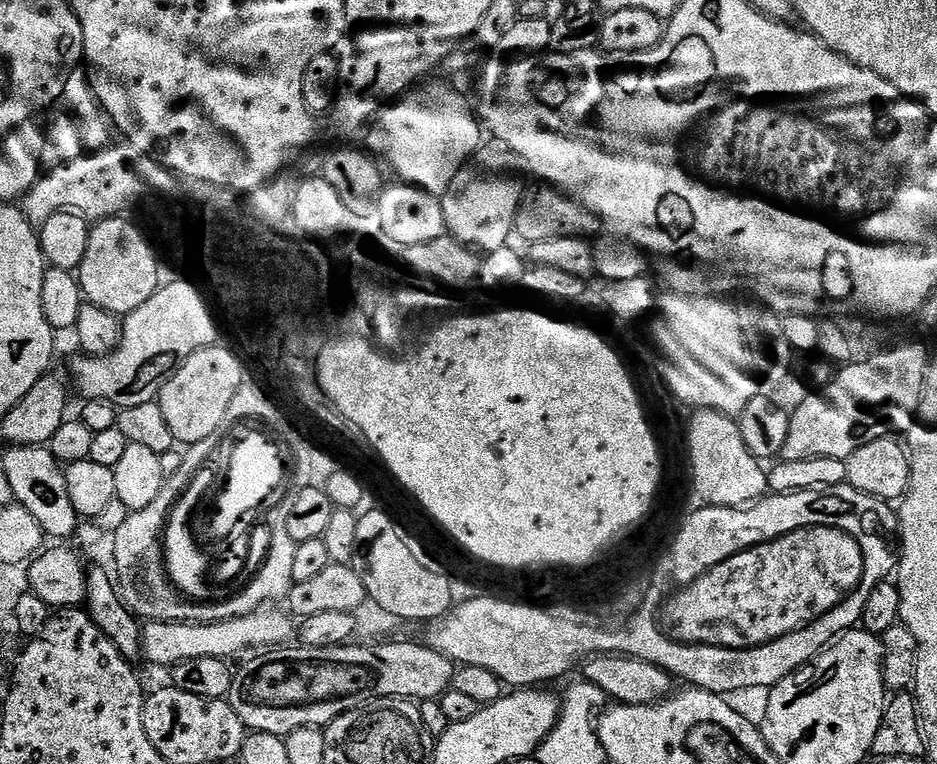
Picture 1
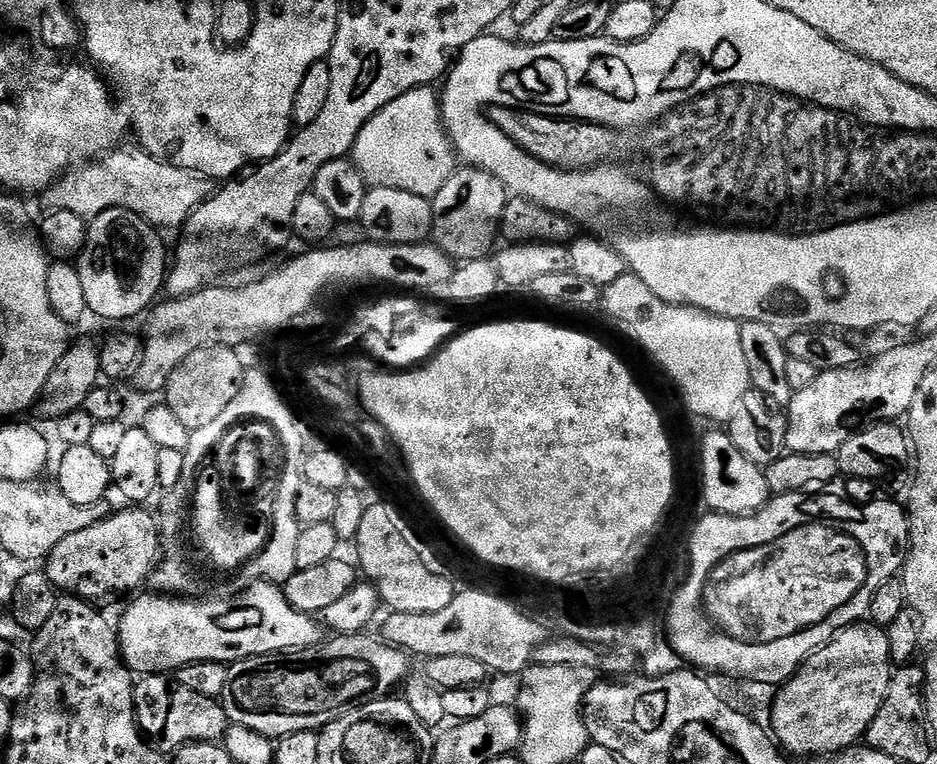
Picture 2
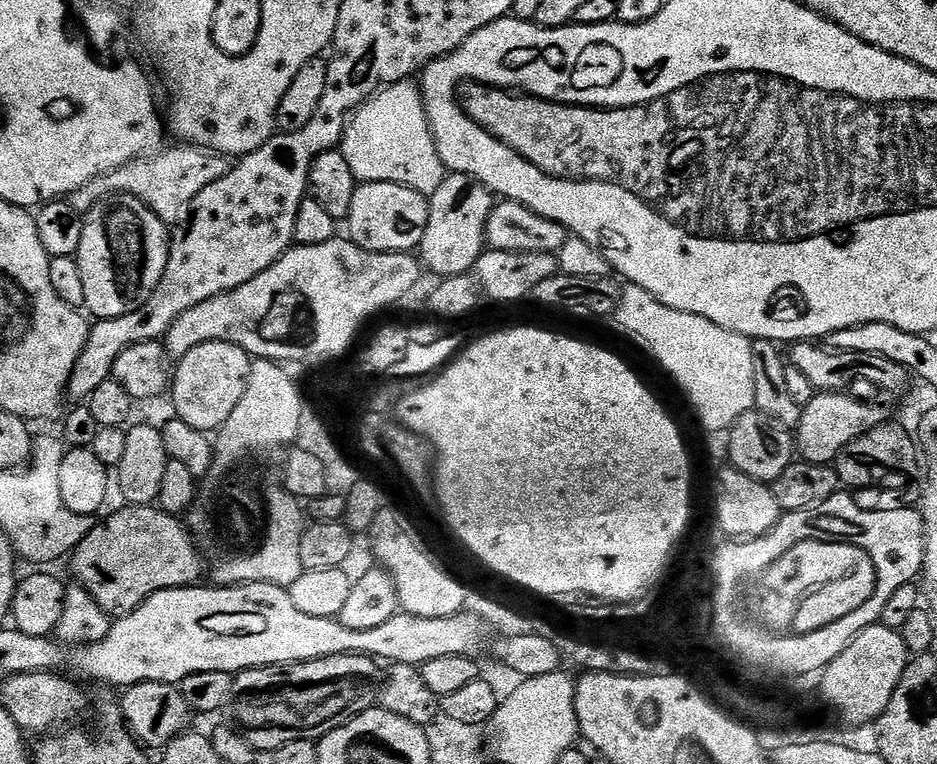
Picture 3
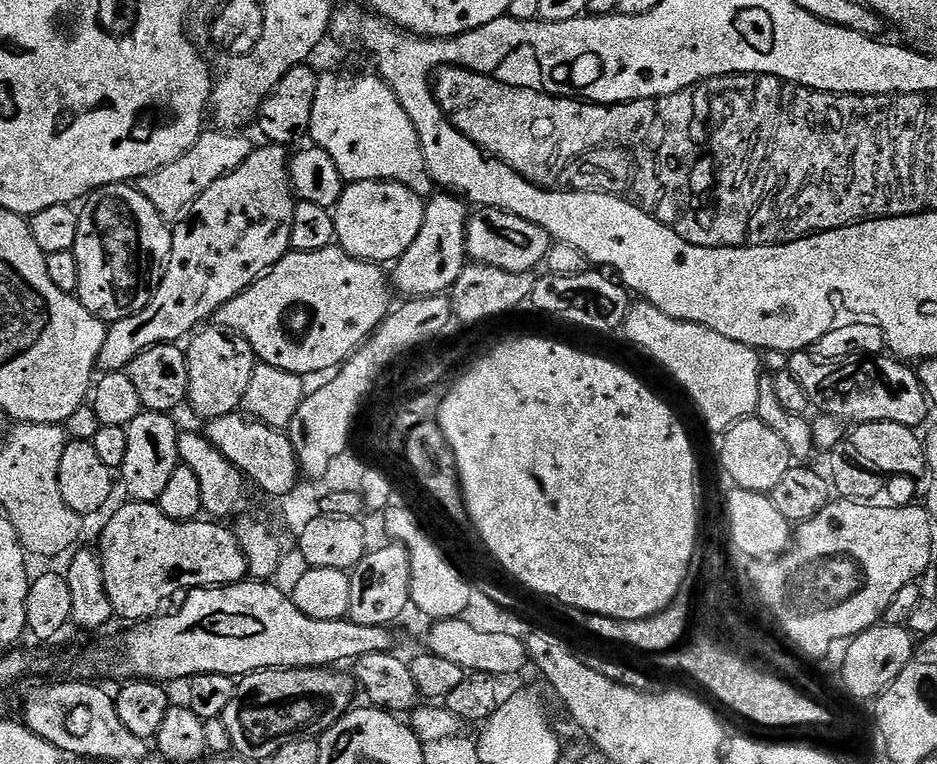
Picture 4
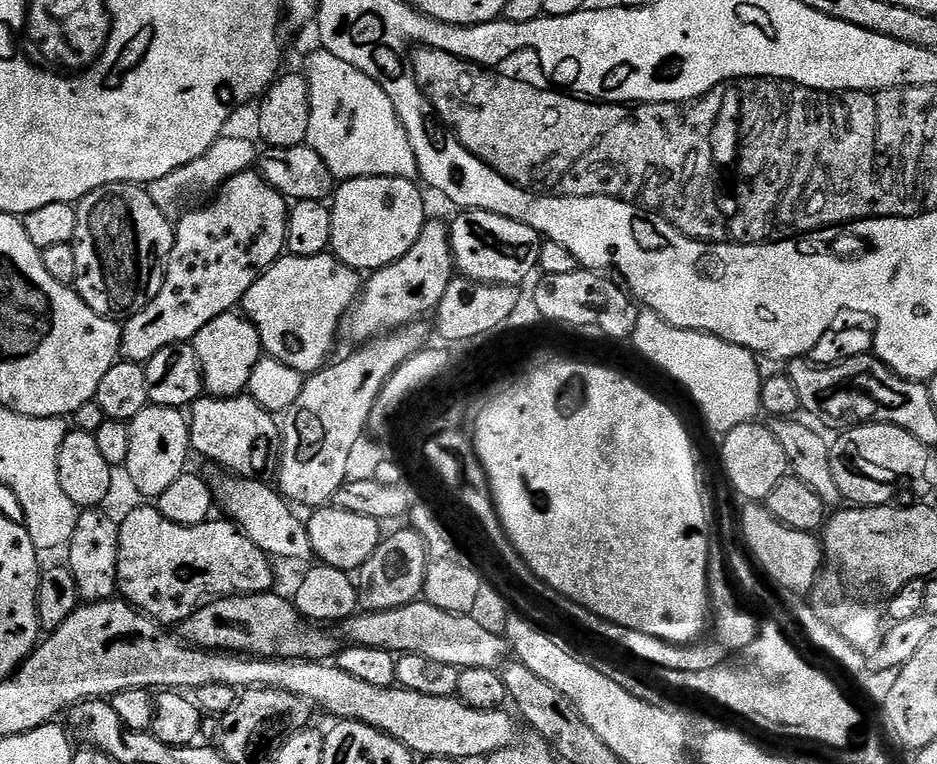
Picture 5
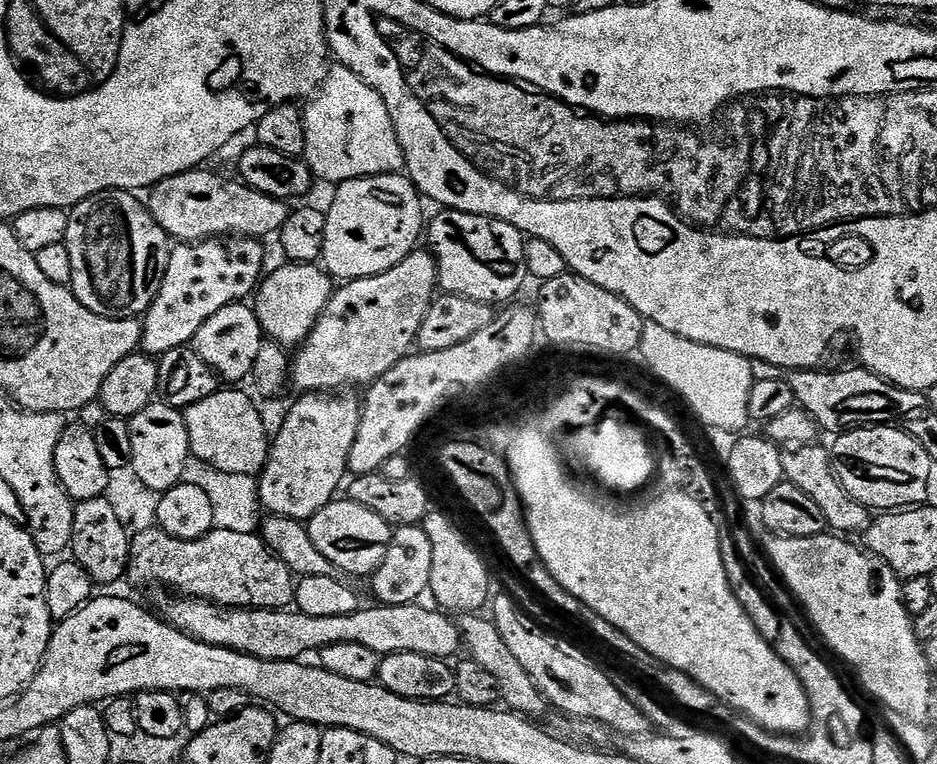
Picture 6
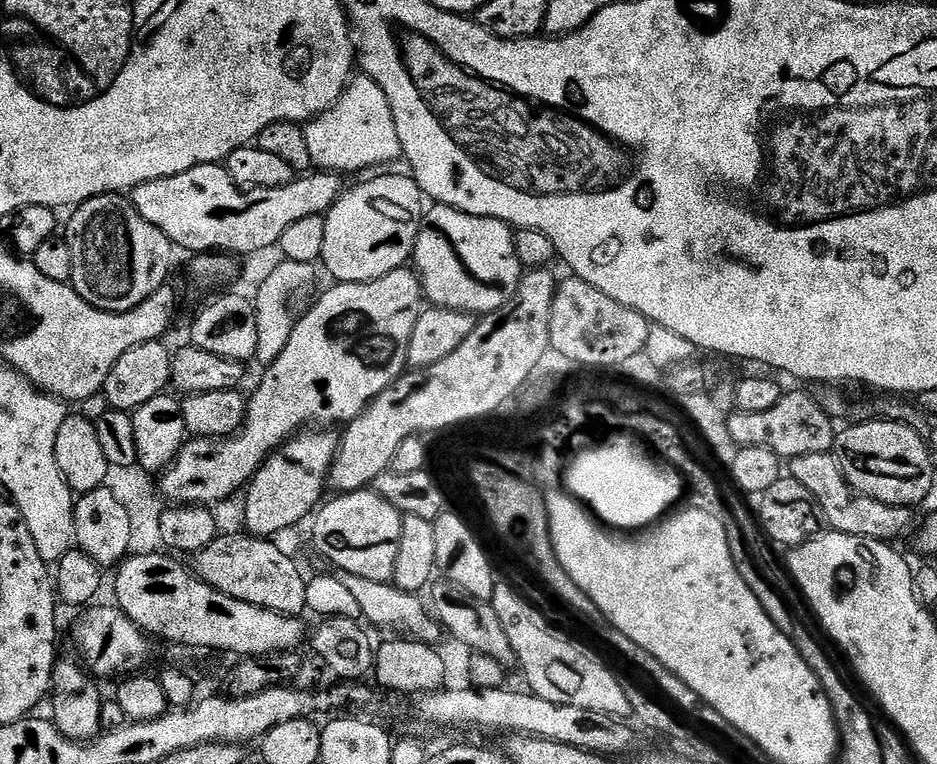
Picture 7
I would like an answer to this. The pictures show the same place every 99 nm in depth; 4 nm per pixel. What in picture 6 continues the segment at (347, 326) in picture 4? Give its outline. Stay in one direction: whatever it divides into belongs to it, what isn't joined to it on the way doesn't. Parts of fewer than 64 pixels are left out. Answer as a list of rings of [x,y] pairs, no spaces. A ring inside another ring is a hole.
[[[284,262],[281,265],[281,268],[276,268],[273,272],[271,269],[261,279],[254,296],[254,307],[265,337],[273,344],[296,350],[314,330],[318,318],[332,299],[334,280],[319,263]]]

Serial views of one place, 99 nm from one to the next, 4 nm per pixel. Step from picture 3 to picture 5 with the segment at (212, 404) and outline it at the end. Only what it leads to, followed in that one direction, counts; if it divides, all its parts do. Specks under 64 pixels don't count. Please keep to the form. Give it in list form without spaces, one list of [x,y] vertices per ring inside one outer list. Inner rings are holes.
[[[235,311],[206,322],[206,326],[198,330],[190,343],[198,354],[198,362],[204,375],[204,392],[212,398],[229,400],[231,396],[241,395],[248,387],[250,374],[254,374],[254,366],[262,359],[258,330]]]

